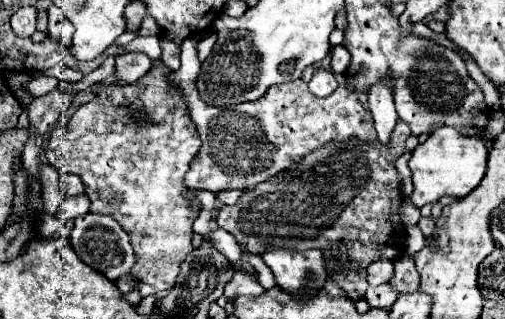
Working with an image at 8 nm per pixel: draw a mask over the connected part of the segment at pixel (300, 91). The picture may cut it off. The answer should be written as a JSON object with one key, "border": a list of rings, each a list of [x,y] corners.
{"border":[[[189,36],[187,40],[183,40],[183,44],[181,44],[181,68],[171,74],[171,80],[183,90],[183,96],[185,96],[187,106],[189,106],[191,120],[195,122],[199,136],[203,140],[203,146],[197,154],[197,160],[191,164],[191,170],[185,174],[187,176],[185,178],[187,188],[211,190],[211,192],[221,192],[221,190],[231,190],[231,188],[247,190],[247,188],[253,188],[253,186],[269,180],[277,172],[287,170],[293,164],[299,164],[303,156],[307,156],[309,152],[313,152],[313,150],[317,150],[329,142],[345,142],[349,138],[359,138],[361,142],[369,144],[377,138],[375,128],[373,128],[373,120],[371,120],[371,112],[361,106],[361,102],[357,100],[357,94],[353,90],[337,88],[327,98],[317,98],[309,92],[307,82],[301,78],[291,80],[287,84],[271,86],[269,92],[265,92],[255,102],[243,102],[237,106],[227,106],[227,108],[205,104],[199,98],[197,88],[195,88],[195,72],[201,66],[201,62],[197,58],[197,42],[199,42],[197,36]]]}

